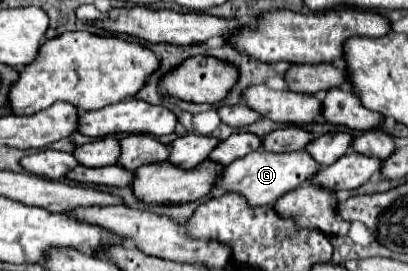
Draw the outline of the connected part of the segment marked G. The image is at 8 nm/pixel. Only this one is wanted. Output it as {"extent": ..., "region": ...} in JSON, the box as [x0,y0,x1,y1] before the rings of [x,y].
{"extent":[213,151,317,207],"region":[[[253,151],[231,165],[227,165],[221,175],[217,177],[213,189],[221,189],[225,193],[239,193],[247,199],[249,207],[261,207],[261,205],[273,205],[275,199],[279,199],[283,193],[295,189],[303,181],[311,179],[317,173],[317,163],[311,159],[305,151],[293,151],[293,153],[267,153],[267,151]]]}

